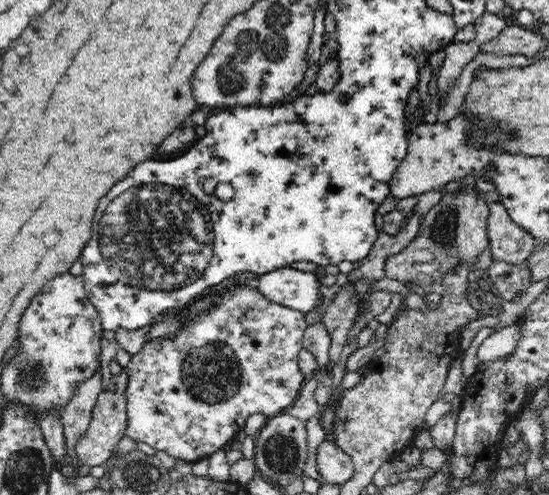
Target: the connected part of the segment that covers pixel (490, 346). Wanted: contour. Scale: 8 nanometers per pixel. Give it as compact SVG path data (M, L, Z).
M520 324L506 326L495 331L486 339L477 351L477 358L482 363L490 360L502 360L514 352L520 341Z

